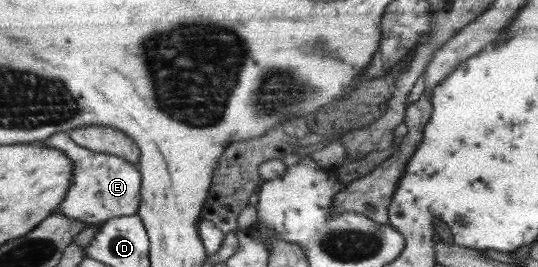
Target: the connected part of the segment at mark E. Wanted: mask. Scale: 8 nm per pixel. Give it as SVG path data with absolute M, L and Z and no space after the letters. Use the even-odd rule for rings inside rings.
M58 131L42 142L47 148L63 152L73 164L71 185L64 200L54 209L54 213L78 219L87 226L102 223L114 217L135 215L140 204L141 172L138 165L121 156L95 152L73 143L69 134Z

